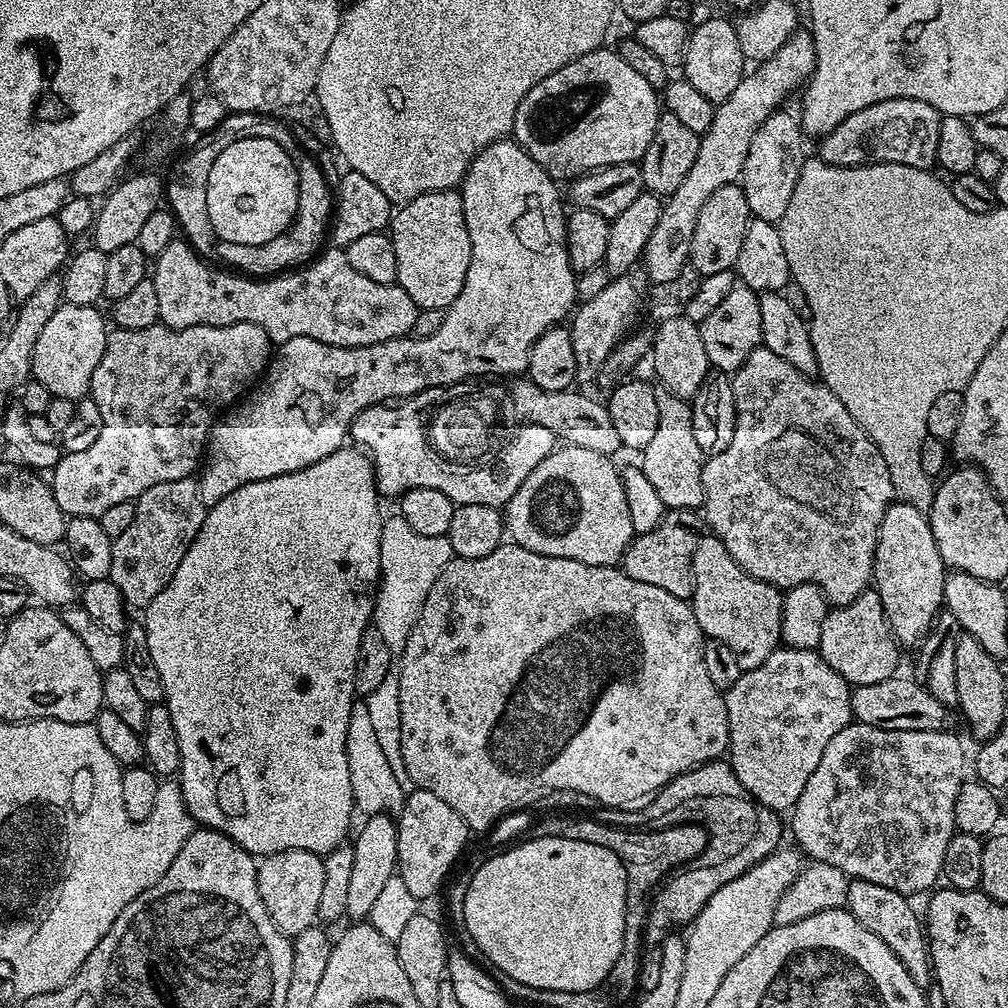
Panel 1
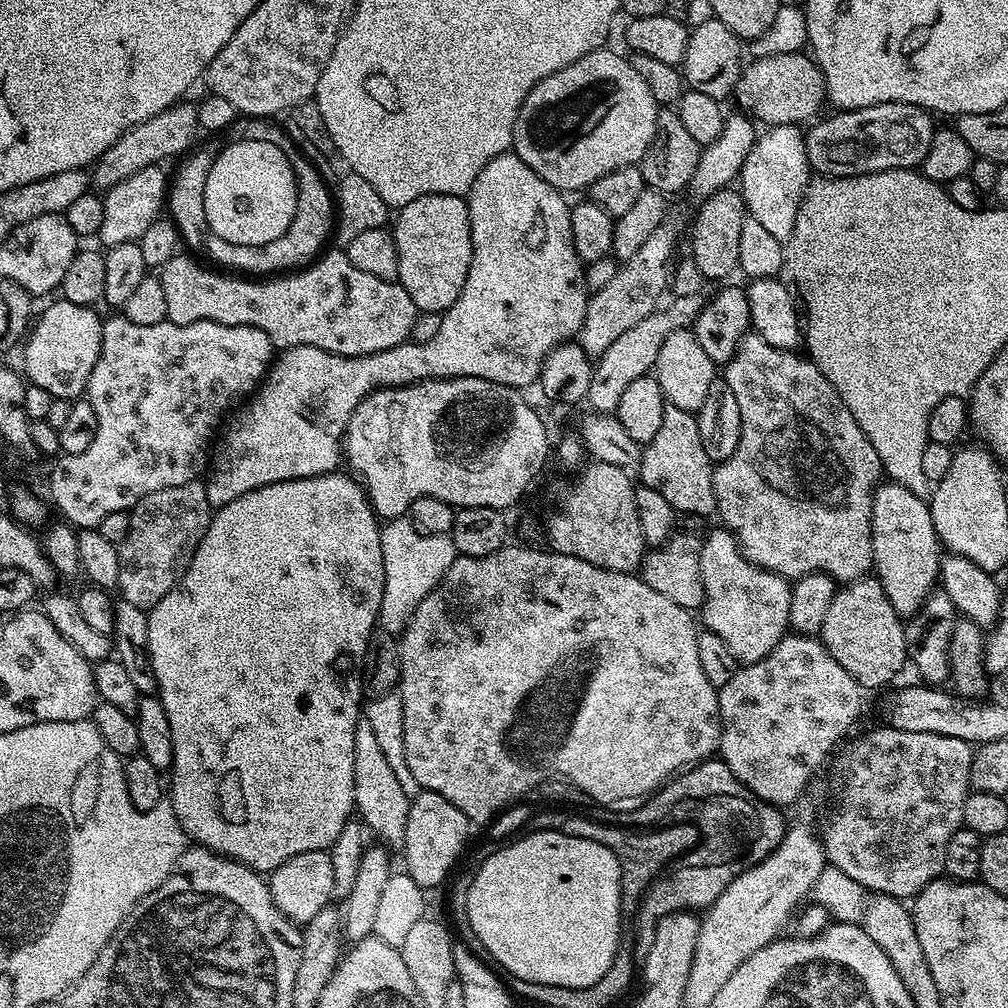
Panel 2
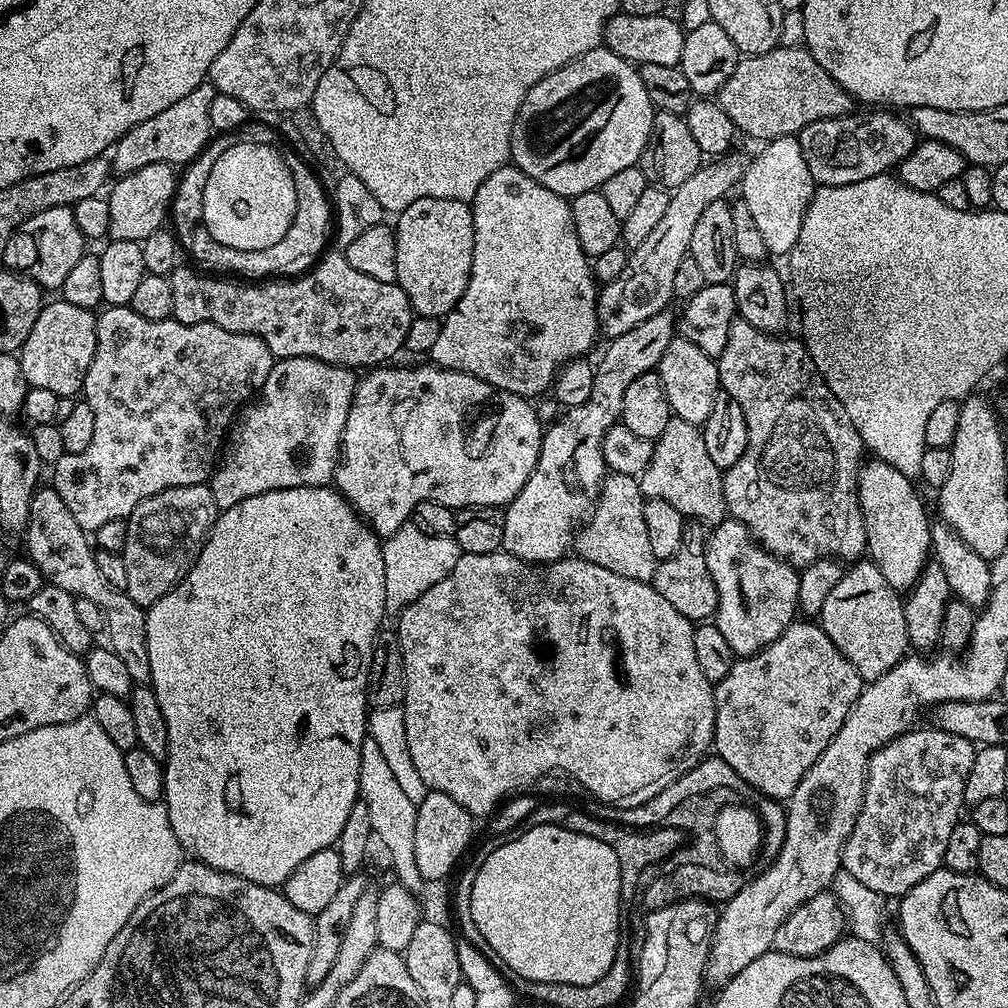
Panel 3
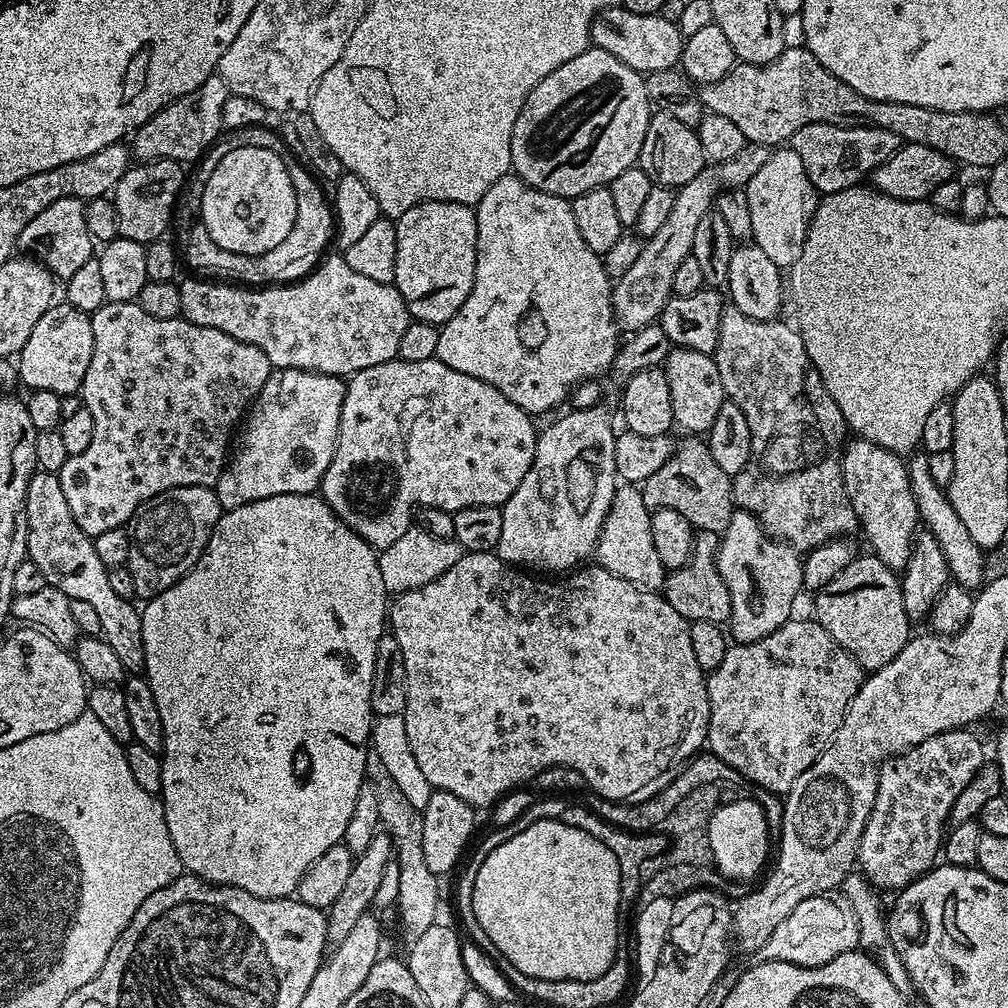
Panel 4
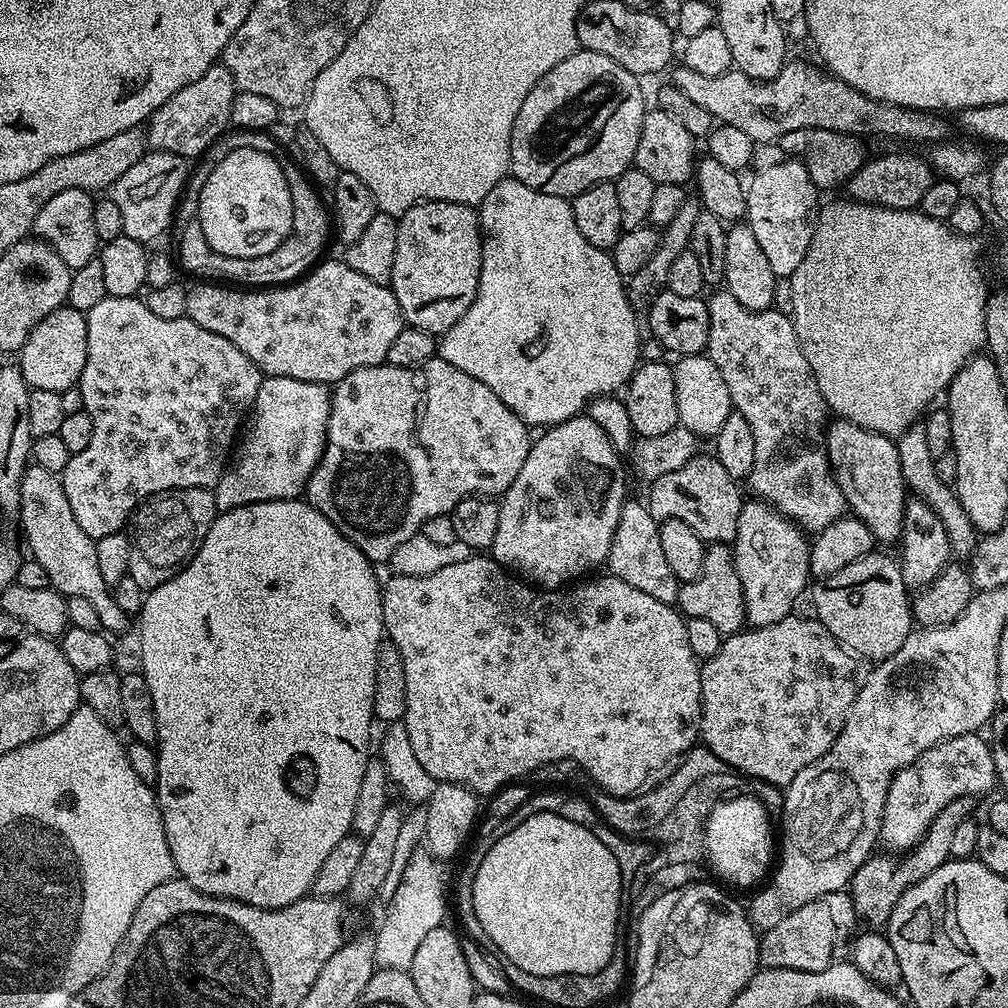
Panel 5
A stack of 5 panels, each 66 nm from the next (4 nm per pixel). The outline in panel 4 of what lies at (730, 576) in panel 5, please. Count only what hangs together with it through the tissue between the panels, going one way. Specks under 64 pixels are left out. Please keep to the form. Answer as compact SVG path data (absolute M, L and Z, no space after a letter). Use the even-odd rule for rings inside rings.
M700 532L695 537L692 555L680 568L671 569L665 575L662 595L682 618L693 620L709 620L715 624L727 625L730 618L730 590L726 590L726 582L722 582L722 574L718 574L716 555L720 549L721 533Z

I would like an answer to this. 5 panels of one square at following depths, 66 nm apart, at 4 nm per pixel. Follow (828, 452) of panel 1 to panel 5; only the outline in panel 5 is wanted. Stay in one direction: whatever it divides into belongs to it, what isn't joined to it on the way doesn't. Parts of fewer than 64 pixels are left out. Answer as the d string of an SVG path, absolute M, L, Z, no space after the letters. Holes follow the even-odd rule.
M726 290L716 291L720 292L714 293L712 297L707 297L706 300L708 317L710 318L710 334L708 335L706 354L714 362L714 366L718 366L718 374L722 374L723 380L726 381L726 390L730 390L733 409L740 412L742 418L746 418L746 422L750 422L750 430L754 430L754 466L752 467L752 473L746 478L746 484L752 487L751 495L753 497L765 500L772 507L777 508L782 515L799 524L805 533L815 534L820 532L838 518L845 516L846 505L842 490L832 476L832 467L828 461L828 447L825 444L826 425L830 420L830 409L828 403L822 398L822 390L818 390L818 382L806 362L806 354L802 354L802 346L798 342L796 327L792 325L789 317L784 316L780 312L775 310L767 312L746 310L746 306L742 306L742 302L738 302L738 298L734 298L734 294L730 294Z

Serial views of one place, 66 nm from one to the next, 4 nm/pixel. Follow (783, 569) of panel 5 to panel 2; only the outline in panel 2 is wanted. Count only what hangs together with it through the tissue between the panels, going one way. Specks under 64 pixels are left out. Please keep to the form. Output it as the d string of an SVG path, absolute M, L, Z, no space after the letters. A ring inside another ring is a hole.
M716 526L708 537L703 537L700 569L704 587L703 627L726 642L737 665L753 664L766 658L789 631L792 584L783 576L751 564L744 557L734 533L723 526Z

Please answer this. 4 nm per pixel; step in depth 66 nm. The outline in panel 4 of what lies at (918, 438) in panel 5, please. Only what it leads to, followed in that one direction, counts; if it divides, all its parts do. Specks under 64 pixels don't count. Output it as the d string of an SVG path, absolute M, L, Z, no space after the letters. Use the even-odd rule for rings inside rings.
M909 455L906 463L910 490L914 490L914 502L920 511L920 524L927 531L932 532L934 538L938 538L938 546L942 546L942 555L946 558L949 577L964 588L979 589L986 580L986 575L984 576L985 549L980 548L978 542L974 542L974 537L966 530L962 518L958 518L954 506L950 506L950 498L946 489L938 486L934 478L930 478L930 462L927 455Z

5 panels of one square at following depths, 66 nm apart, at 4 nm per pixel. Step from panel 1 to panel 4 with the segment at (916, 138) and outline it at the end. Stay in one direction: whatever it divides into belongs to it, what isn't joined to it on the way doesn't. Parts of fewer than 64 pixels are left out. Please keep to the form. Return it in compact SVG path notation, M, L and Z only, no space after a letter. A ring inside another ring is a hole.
M811 123L794 133L788 141L809 175L819 195L838 193L839 190L857 187L871 172L893 156L901 146L900 136L884 127L860 125L836 127L832 123Z

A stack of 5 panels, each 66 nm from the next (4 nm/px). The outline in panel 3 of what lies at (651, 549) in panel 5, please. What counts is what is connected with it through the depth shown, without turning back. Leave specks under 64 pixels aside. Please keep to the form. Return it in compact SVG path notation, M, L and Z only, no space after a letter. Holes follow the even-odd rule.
M617 472L605 475L604 483L600 486L600 496L596 500L596 509L583 521L574 537L575 555L586 562L594 562L594 566L614 570L614 574L622 574L622 578L651 581L658 561L654 558L654 550L650 550L645 503L646 498L637 477Z

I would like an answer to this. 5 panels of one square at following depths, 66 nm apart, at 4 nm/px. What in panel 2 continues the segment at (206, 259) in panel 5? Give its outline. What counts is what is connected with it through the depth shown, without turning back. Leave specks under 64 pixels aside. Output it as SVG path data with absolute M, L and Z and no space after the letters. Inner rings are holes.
M238 118L232 123L230 136L232 140L269 140L283 152L288 153L288 161L296 179L294 222L290 222L282 238L274 238L274 242L266 246L238 246L225 240L209 238L210 233L204 213L204 191L206 190L206 174L210 174L210 166L214 166L217 149L197 147L191 155L177 163L181 164L177 166L176 173L171 173L168 182L166 212L176 229L180 231L181 241L187 247L189 244L192 248L200 248L204 244L204 239L207 238L204 248L208 251L209 258L225 264L225 266L220 265L225 269L235 270L240 274L284 274L289 270L299 270L313 263L321 255L325 247L323 244L330 240L334 232L334 196L330 191L328 181L320 177L318 170L297 150L295 142L284 133L279 123L271 119Z

